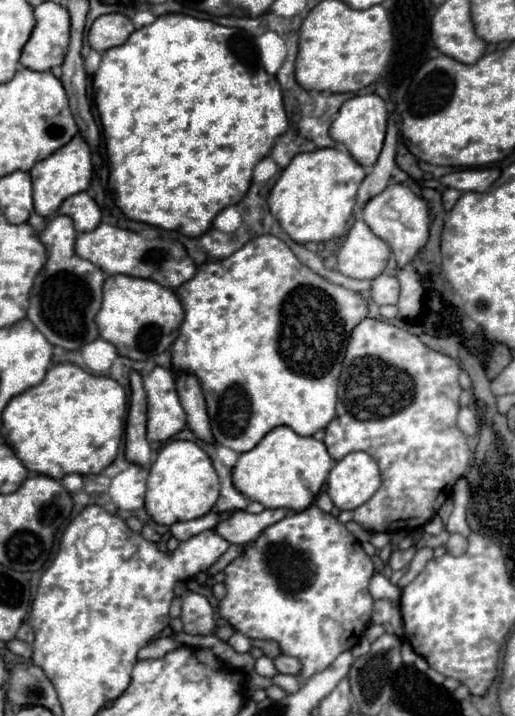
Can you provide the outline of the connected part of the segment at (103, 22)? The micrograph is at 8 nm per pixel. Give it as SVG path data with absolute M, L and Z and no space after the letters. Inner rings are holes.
M123 14L99 16L89 30L89 44L93 50L103 54L113 46L121 46L135 32L133 22Z

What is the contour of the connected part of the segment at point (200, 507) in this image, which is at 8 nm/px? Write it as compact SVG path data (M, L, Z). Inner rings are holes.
M187 440L167 442L157 456L157 462L149 470L145 510L157 524L171 526L175 522L195 520L211 512L219 498L219 478L213 470L211 458L195 444Z

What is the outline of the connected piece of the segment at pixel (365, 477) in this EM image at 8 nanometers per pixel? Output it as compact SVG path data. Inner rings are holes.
M351 452L335 462L327 480L327 494L339 510L355 510L381 486L377 462L367 452Z

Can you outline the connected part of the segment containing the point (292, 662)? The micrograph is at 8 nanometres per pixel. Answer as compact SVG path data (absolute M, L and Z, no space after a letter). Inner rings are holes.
M279 654L277 658L273 658L273 664L275 664L277 672L281 672L281 674L293 674L295 676L299 672L299 660L285 656L285 654Z

